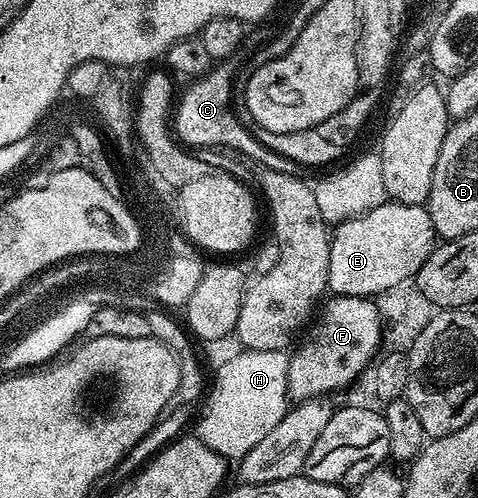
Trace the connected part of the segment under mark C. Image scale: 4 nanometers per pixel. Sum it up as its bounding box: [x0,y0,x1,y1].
[174,60,249,146]

